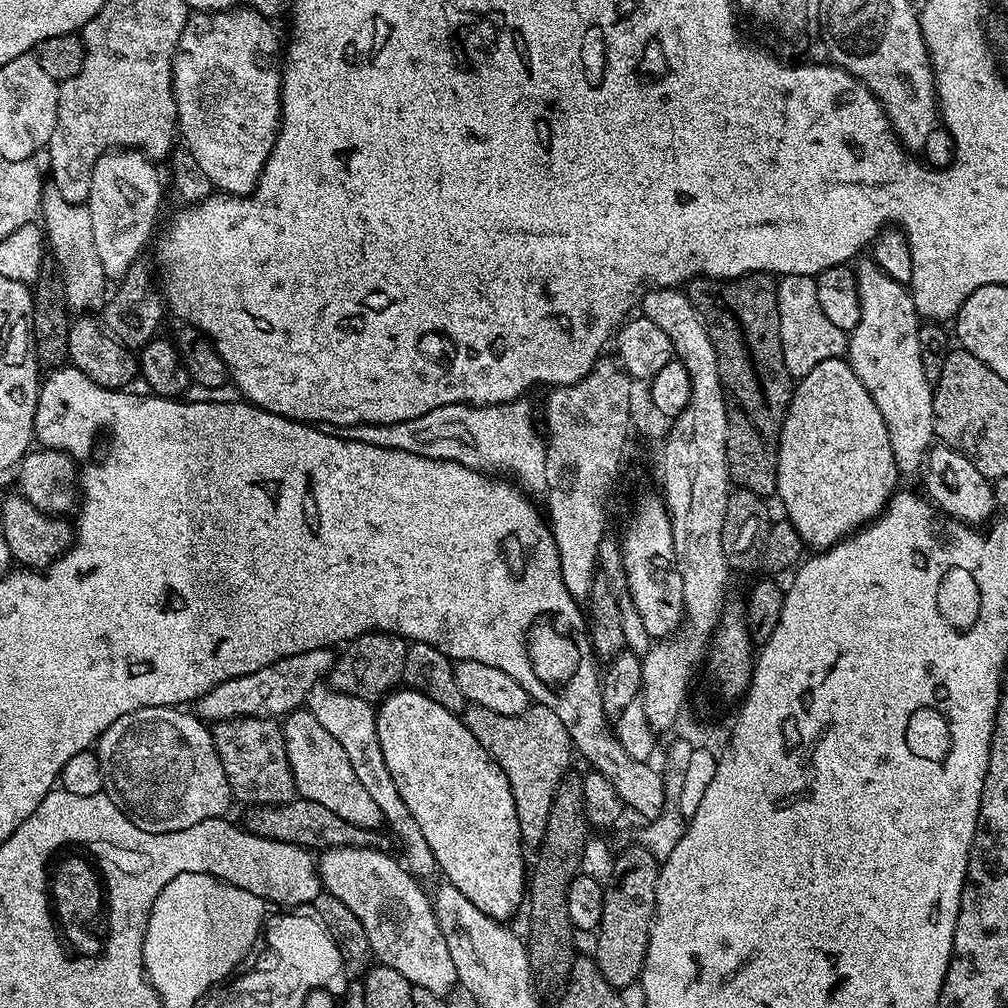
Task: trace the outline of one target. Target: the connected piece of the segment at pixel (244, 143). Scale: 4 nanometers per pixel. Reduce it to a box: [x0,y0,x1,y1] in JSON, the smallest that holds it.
[172,6,282,196]

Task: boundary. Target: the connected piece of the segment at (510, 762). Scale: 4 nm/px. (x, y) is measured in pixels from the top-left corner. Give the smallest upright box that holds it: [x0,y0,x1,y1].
[462,703,574,846]

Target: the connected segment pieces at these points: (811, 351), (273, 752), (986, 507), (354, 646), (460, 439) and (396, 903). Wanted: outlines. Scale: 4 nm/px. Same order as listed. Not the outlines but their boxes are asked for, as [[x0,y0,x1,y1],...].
[[776,276,849,378],[210,716,293,792],[924,446,997,526],[326,632,409,702],[350,398,548,484],[318,848,457,994]]

